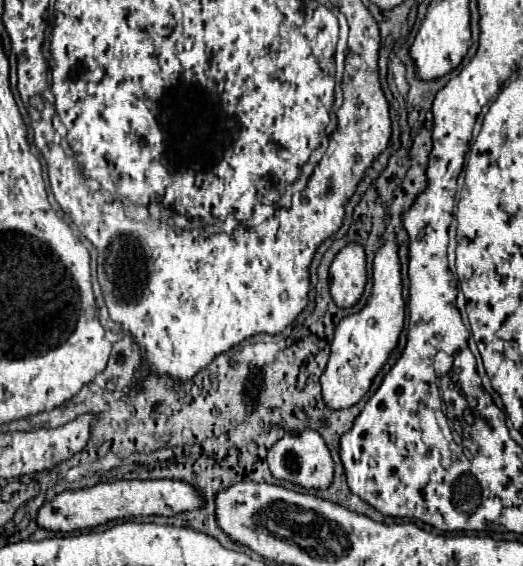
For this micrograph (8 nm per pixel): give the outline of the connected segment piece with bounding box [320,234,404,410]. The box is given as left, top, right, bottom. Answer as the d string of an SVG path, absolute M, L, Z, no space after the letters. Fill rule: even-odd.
M386 234L382 248L376 252L372 280L376 282L366 306L358 314L350 314L338 322L334 340L330 344L328 364L320 376L322 400L330 410L350 408L368 392L374 376L388 360L402 332L404 298L402 298L402 276L400 276L400 262L396 254L394 234Z

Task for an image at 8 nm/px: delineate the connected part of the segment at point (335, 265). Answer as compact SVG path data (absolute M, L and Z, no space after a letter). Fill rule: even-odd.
M346 244L330 264L330 294L340 308L352 306L366 286L366 254L360 244Z

